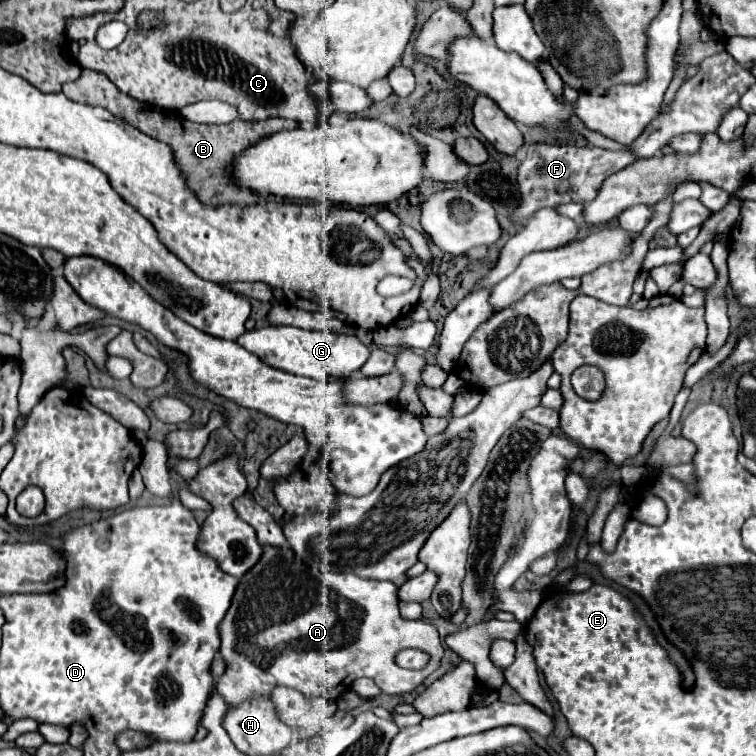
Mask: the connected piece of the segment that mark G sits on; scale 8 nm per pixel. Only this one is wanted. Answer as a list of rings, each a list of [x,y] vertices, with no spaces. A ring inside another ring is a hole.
[[[270,325],[246,331],[236,341],[254,355],[260,355],[260,359],[270,367],[312,379],[324,379],[332,375],[350,377],[370,357],[370,349],[356,335],[340,335],[334,331],[306,331],[290,325]]]

